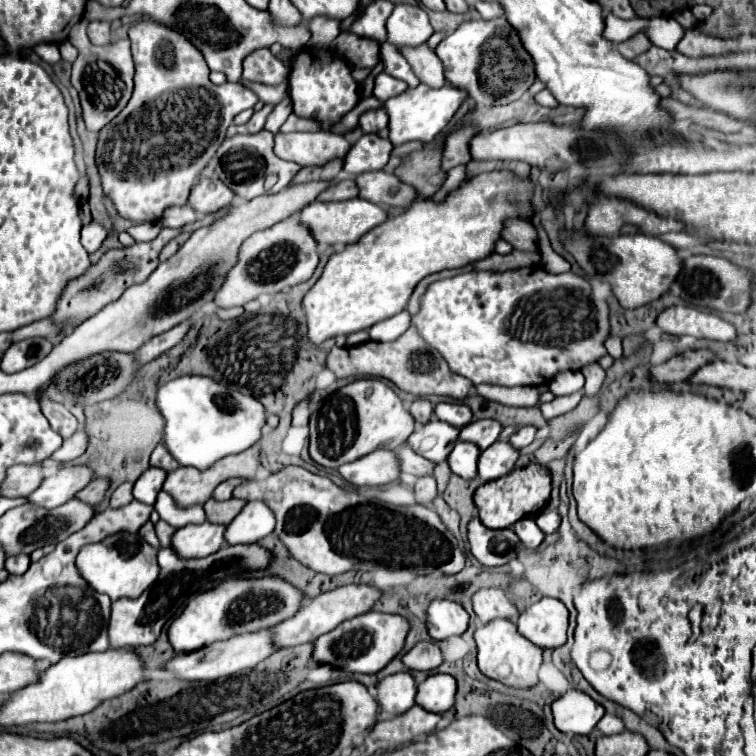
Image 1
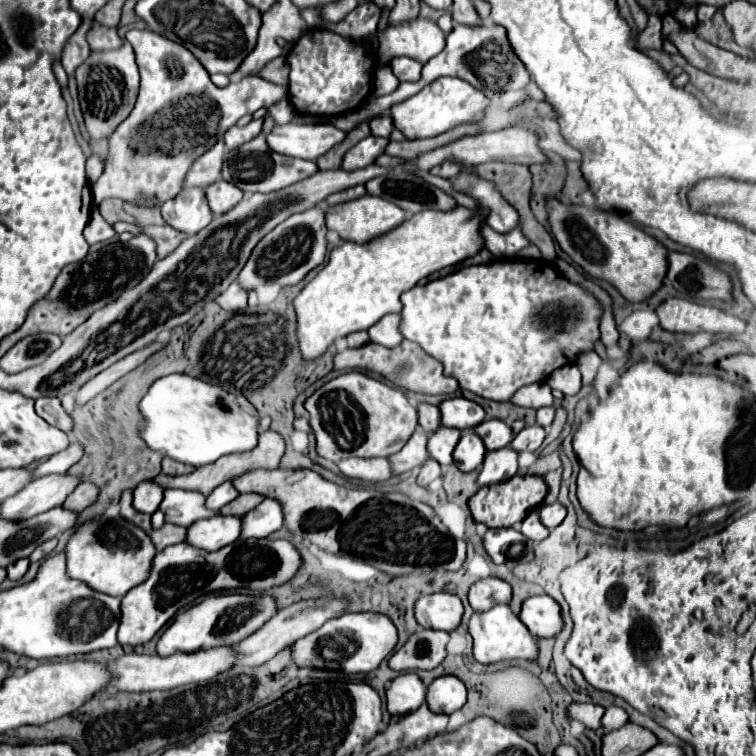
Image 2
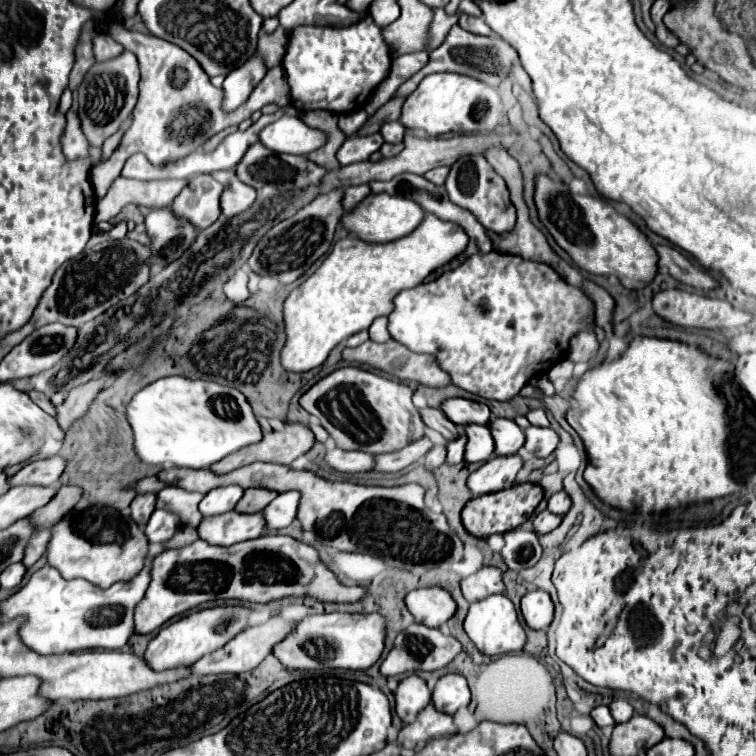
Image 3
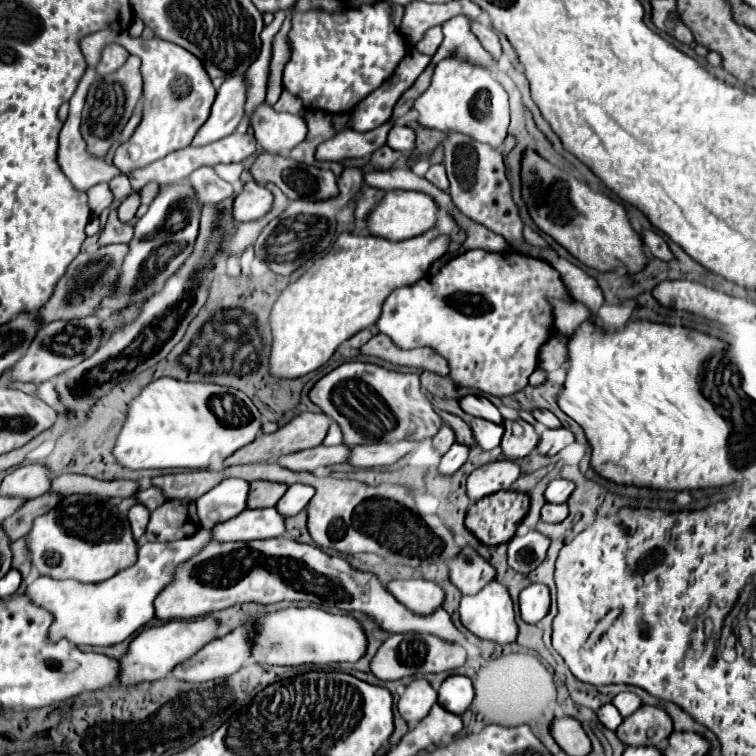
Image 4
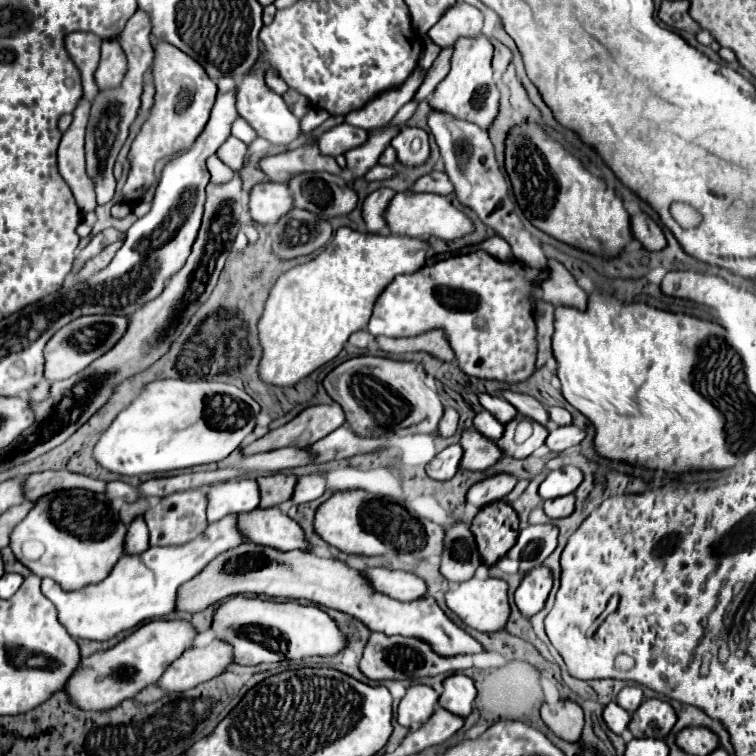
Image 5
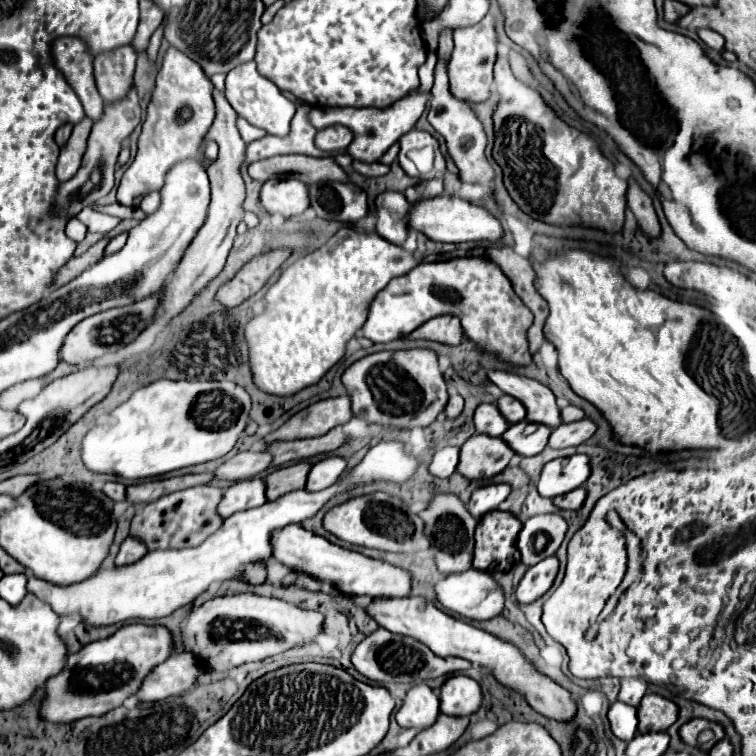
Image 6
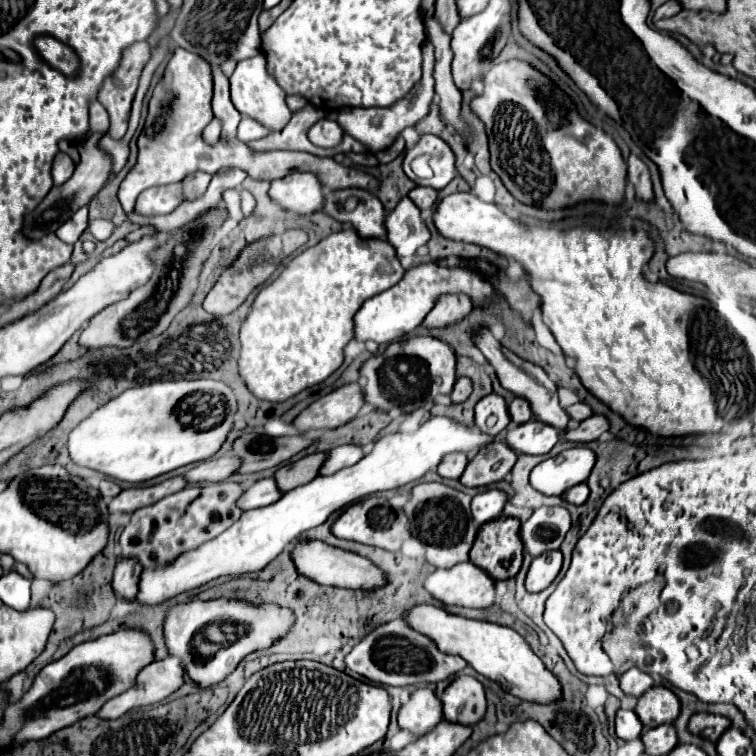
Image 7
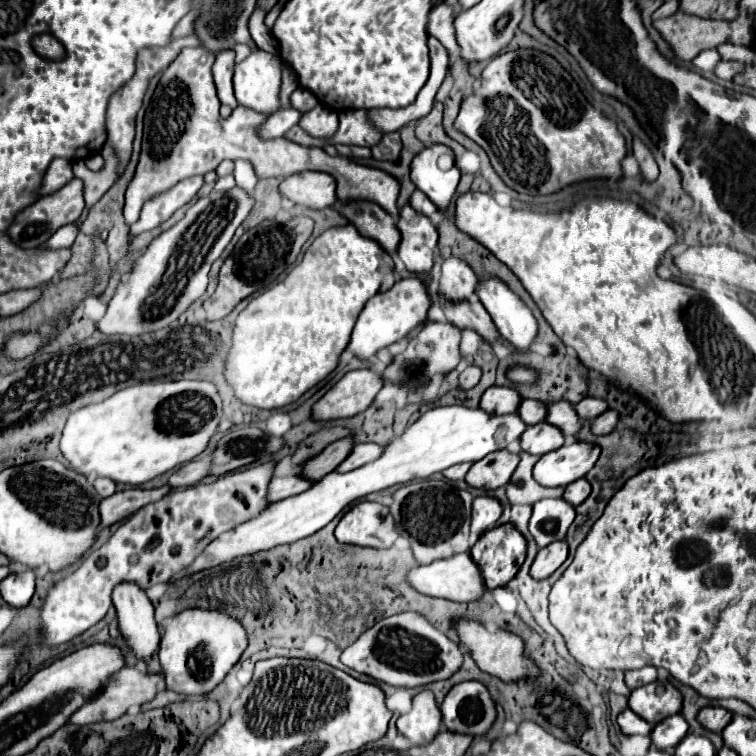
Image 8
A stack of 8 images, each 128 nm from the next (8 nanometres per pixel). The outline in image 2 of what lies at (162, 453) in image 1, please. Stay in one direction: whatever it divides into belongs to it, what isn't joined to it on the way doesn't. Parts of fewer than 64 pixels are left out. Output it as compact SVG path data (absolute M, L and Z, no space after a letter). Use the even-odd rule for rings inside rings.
M162 458L162 472L164 474L190 474L194 468L192 466L186 466L186 464L180 464L180 462L176 462L176 460L172 460L172 458Z

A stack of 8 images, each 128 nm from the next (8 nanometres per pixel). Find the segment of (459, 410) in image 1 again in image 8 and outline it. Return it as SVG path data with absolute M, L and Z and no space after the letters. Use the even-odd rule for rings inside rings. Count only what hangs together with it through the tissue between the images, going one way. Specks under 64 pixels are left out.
M522 400L520 408L516 412L524 420L524 424L532 426L532 424L538 424L546 418L546 404L538 402L538 400Z

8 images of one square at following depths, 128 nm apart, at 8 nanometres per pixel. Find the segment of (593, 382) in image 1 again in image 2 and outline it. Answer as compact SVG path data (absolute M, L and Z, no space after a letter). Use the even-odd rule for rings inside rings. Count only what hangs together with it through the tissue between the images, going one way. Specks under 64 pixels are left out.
M586 352L584 356L580 356L580 360L576 362L576 366L582 372L582 382L584 384L592 384L594 382L600 364L602 364L602 358L596 352Z

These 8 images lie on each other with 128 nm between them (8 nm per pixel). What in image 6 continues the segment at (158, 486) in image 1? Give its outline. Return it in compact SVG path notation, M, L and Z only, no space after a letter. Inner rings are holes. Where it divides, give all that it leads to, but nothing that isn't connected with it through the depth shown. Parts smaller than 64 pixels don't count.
M128 536L116 554L116 566L132 564L132 562L140 560L146 552L148 552L148 548L144 548L144 544L140 544L140 540L136 540L134 536Z

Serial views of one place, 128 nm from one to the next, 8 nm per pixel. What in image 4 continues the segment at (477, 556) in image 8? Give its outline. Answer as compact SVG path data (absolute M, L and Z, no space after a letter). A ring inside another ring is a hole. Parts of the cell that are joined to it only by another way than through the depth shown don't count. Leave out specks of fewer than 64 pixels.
M506 490L490 494L472 504L472 508L468 508L464 526L482 544L498 546L514 536L518 522L522 522L528 510L530 510L528 494Z

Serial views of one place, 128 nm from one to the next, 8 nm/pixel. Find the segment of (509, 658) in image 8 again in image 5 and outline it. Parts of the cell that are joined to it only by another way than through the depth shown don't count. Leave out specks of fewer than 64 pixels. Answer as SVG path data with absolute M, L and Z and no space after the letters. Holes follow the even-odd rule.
M244 542L236 548L230 548L228 552L222 552L220 556L210 560L196 578L188 580L188 584L182 584L176 598L176 612L204 612L208 606L238 594L290 600L304 598L320 606L346 612L364 622L372 632L420 638L428 642L432 650L436 650L436 654L440 656L476 654L476 650L482 652L482 646L470 634L458 628L430 596L416 602L396 602L394 598L376 592L368 584L368 578L360 570L350 568L346 562L334 558L320 558L312 550L280 552L276 548L252 542ZM560 700L556 704L544 704L542 720L562 740L576 742L582 736L584 714L582 714L582 708L570 700Z

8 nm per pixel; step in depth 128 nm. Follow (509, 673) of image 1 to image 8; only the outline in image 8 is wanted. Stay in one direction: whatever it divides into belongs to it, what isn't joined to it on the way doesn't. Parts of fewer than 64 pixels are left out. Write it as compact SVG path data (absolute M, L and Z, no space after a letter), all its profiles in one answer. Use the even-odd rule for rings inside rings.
M456 554L448 560L438 560L428 566L418 566L418 568L410 570L408 582L426 596L444 598L444 600L452 600L452 602L472 602L472 600L478 600L486 592L486 584L480 574L480 568L472 562L470 554Z

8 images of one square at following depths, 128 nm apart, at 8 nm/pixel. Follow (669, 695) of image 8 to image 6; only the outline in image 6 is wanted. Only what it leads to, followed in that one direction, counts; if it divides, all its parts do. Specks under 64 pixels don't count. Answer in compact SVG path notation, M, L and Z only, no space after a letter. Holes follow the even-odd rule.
M646 694L638 706L638 732L666 732L678 718L678 706L660 694Z

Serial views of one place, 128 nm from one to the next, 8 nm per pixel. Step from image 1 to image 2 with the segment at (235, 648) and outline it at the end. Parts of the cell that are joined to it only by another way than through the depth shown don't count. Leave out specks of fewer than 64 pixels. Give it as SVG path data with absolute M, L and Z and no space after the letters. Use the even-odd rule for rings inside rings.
M220 646L220 648L208 648L200 652L190 654L172 654L172 656L144 656L144 654L126 654L114 662L108 664L110 672L114 674L112 682L108 684L108 692L114 690L128 690L128 692L148 692L148 690L170 690L182 684L190 682L204 682L220 672L226 672L236 666L238 652L232 646Z

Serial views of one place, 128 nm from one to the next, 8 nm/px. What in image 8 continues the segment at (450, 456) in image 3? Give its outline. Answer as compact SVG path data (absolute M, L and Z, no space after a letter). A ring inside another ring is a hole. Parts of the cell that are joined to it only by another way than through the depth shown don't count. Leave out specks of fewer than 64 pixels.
M464 462L464 464L456 464L456 466L452 466L452 468L448 468L448 470L444 470L442 474L448 478L448 480L464 480L464 476L466 476L466 472L470 470L470 462Z

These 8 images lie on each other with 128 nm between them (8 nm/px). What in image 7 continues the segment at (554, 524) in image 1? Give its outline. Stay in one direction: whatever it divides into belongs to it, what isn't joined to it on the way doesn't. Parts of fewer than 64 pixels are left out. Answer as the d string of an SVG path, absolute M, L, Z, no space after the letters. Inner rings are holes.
M574 446L570 450L560 452L556 458L548 458L548 460L540 462L530 474L530 484L546 496L562 496L568 488L586 482L586 478L590 476L590 472L594 468L594 462L596 462L596 454L590 448Z

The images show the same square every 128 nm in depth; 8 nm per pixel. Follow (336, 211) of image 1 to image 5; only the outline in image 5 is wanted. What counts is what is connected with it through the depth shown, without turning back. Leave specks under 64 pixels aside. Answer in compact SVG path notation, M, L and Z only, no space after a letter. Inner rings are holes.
M398 192L394 200L390 200L386 212L390 234L404 234L410 238L428 238L436 236L442 240L456 240L474 230L474 224L468 220L464 212L460 212L452 202L438 194L416 194L416 192Z

